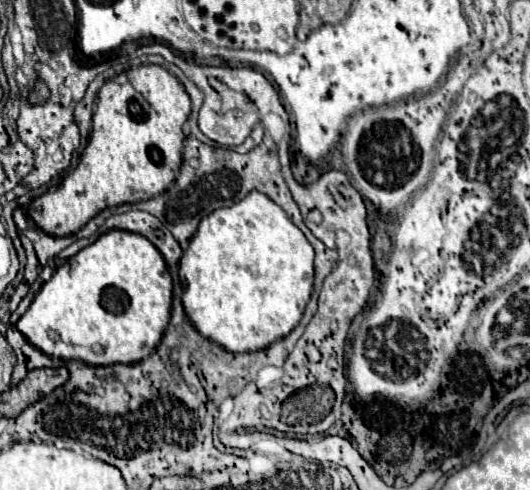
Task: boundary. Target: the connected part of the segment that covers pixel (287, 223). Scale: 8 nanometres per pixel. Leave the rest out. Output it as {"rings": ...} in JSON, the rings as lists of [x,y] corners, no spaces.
{"rings":[[[250,191],[242,201],[216,209],[200,221],[196,235],[180,259],[180,273],[186,281],[182,295],[184,311],[206,339],[232,353],[260,351],[272,341],[286,337],[298,325],[312,293],[314,249],[282,207],[270,197]]]}

